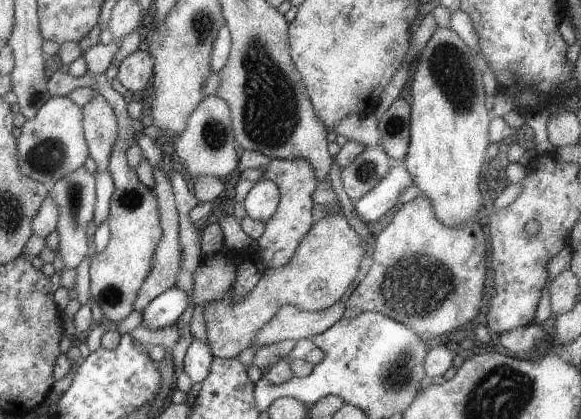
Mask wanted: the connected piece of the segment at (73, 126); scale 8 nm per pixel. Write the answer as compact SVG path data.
M50 96L37 109L35 116L19 127L16 140L19 170L48 187L65 173L79 168L89 157L83 136L82 107L65 97Z

